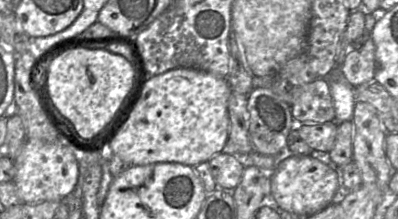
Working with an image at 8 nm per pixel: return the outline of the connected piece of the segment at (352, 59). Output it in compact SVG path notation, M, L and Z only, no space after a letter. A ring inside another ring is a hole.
M370 37L359 50L346 55L340 66L340 73L353 88L374 80L375 49L375 44Z

